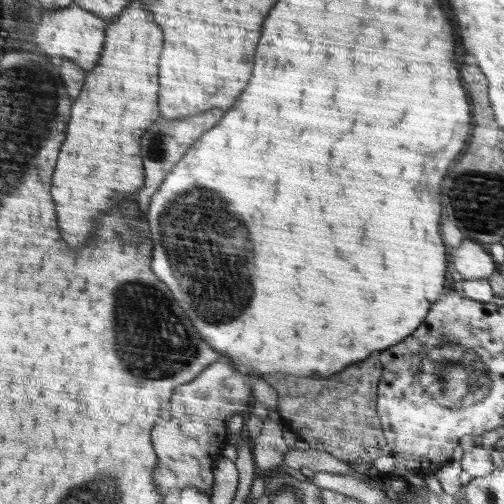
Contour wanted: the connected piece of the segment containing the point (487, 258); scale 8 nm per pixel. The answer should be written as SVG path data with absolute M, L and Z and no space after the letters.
M464 240L453 249L452 264L464 279L488 279L498 271L494 257L472 240Z

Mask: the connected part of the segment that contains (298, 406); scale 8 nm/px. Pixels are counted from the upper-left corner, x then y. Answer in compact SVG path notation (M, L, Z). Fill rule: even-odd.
M377 353L326 380L280 374L266 374L264 380L277 392L277 412L282 420L288 420L290 428L299 427L295 436L300 440L336 458L357 462L374 461L379 456L390 454L392 450L384 440L385 433L377 415L377 386L382 369Z

